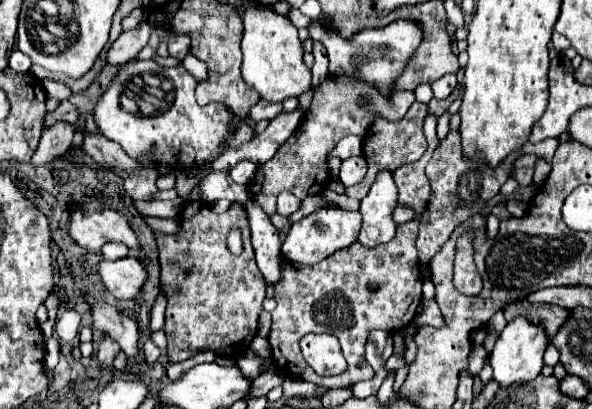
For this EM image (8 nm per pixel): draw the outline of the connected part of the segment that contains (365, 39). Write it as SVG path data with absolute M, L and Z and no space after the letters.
M396 19L380 29L362 29L350 39L344 39L340 33L334 33L314 21L308 29L312 39L326 47L330 59L328 71L332 77L350 77L354 81L368 83L384 97L390 97L394 93L396 79L404 73L408 61L416 55L416 49L422 43L422 27L416 19Z

